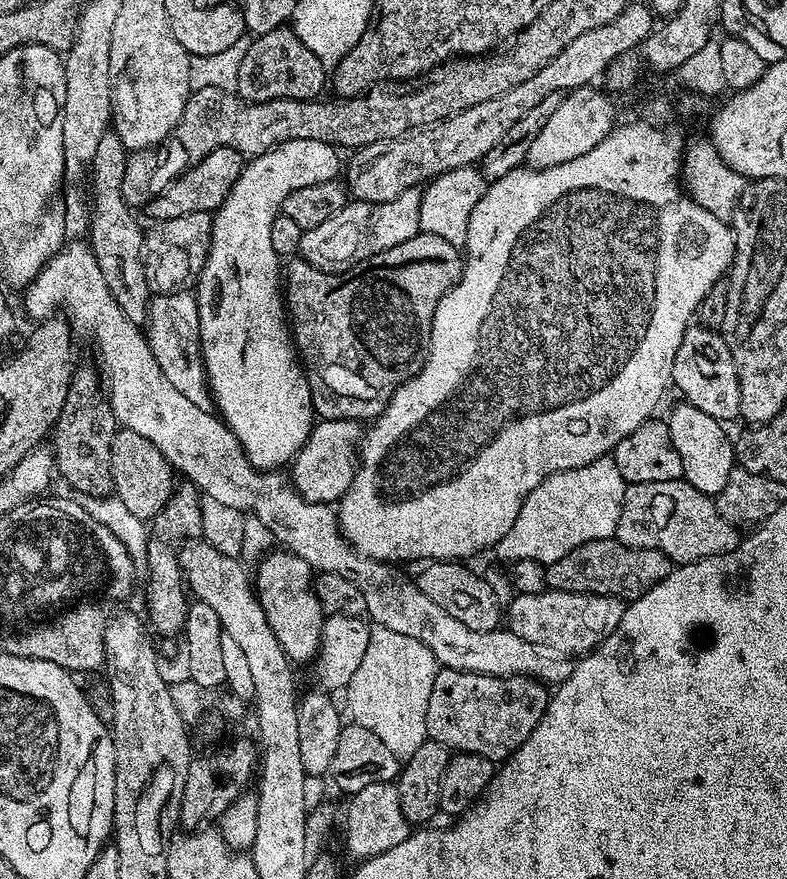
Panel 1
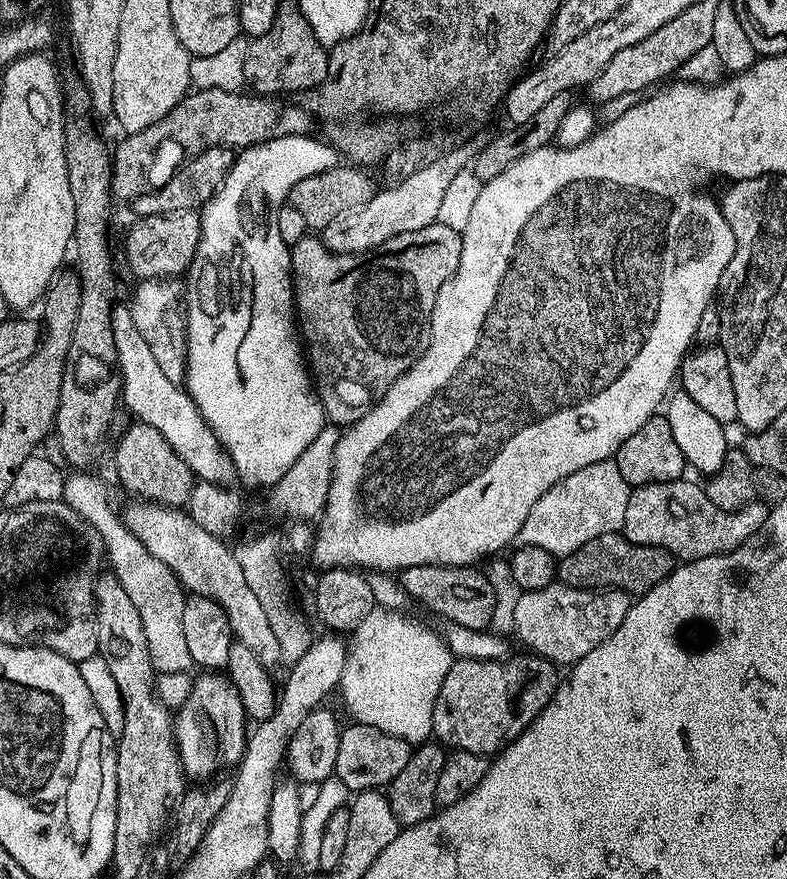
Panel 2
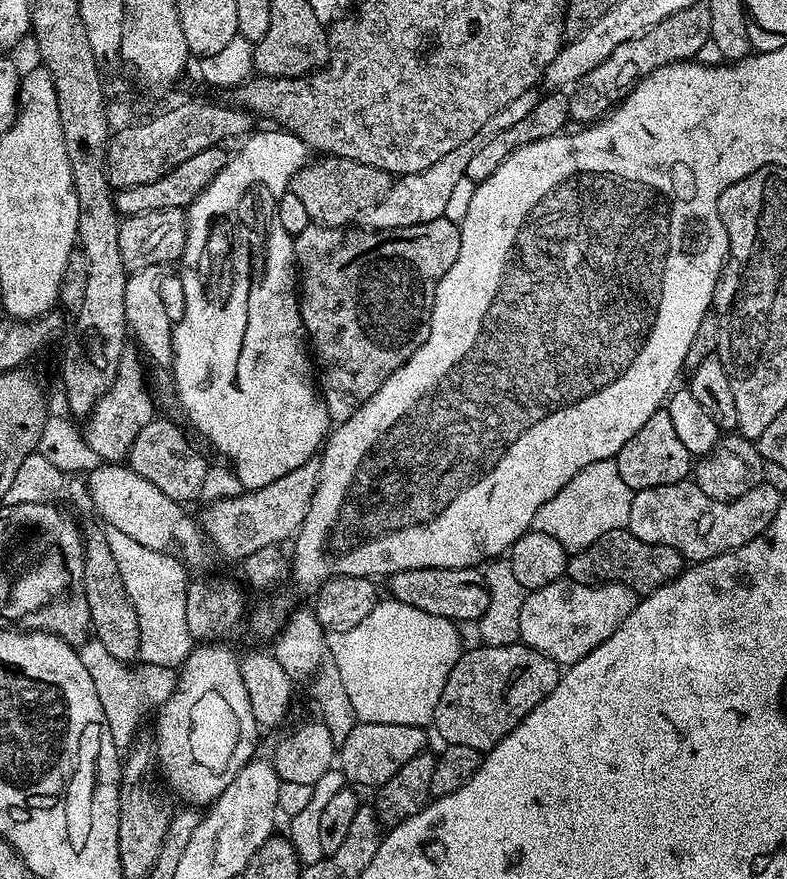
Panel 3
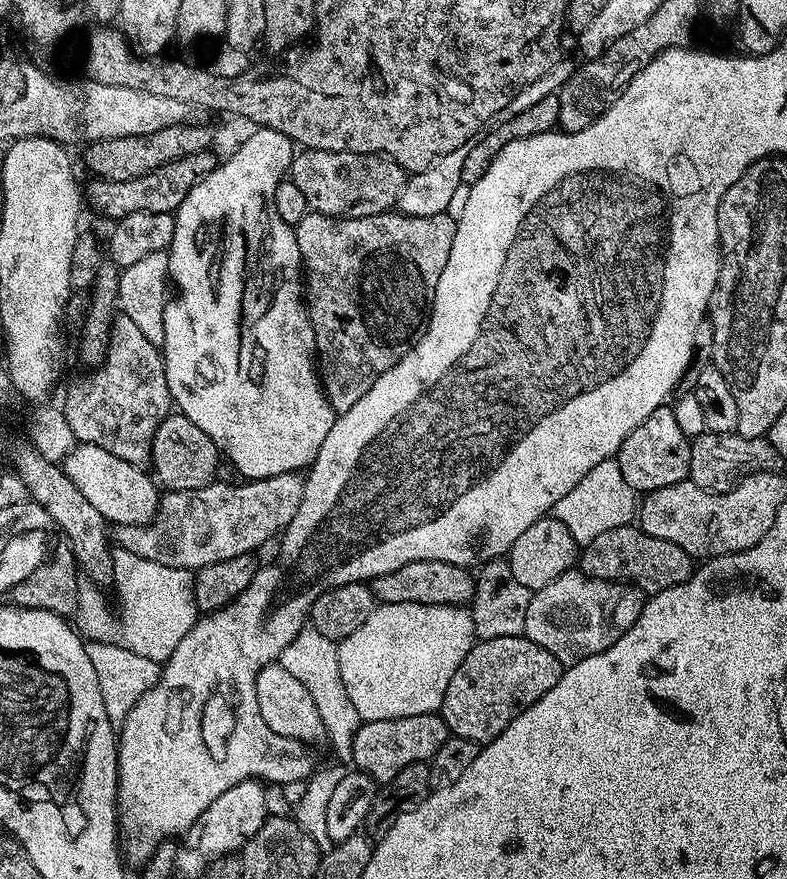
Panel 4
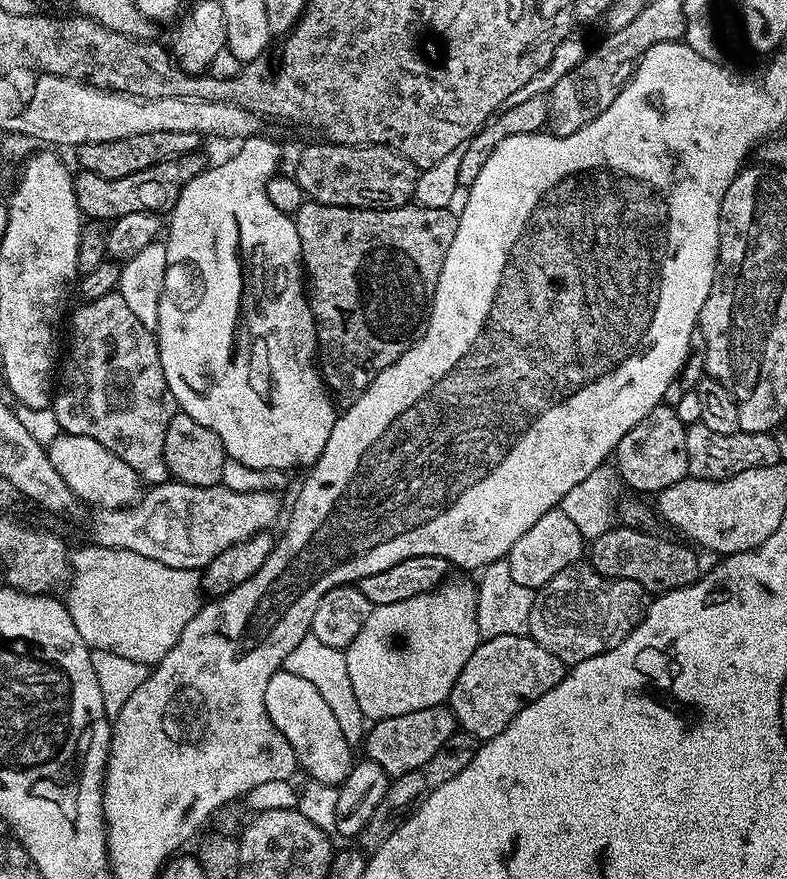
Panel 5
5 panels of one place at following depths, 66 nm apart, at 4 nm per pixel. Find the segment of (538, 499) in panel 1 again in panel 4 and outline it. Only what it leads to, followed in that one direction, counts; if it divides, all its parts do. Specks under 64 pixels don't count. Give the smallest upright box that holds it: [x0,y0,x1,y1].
[552,458,637,546]

